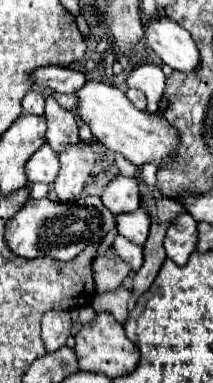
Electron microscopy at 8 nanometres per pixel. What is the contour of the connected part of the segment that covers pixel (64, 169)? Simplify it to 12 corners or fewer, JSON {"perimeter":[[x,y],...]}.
{"perimeter":[[78,140],[60,154],[54,192],[80,196],[96,164],[92,144]]}

